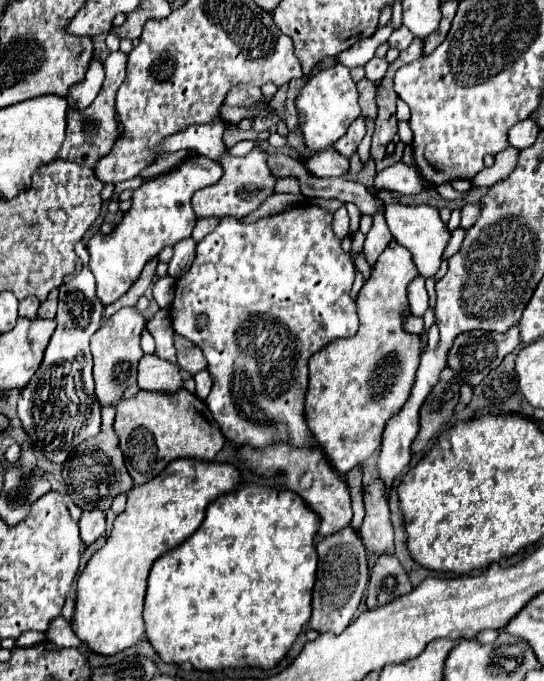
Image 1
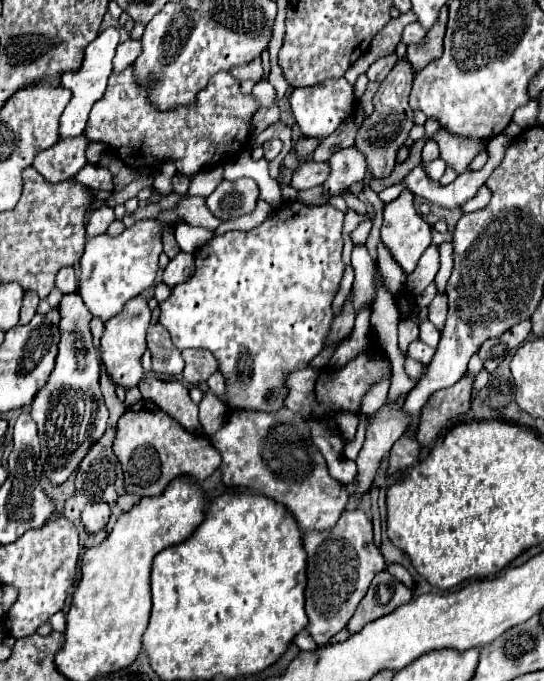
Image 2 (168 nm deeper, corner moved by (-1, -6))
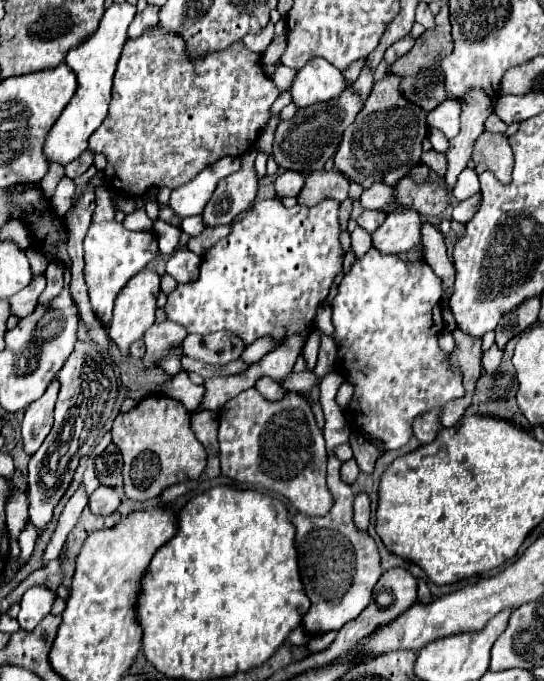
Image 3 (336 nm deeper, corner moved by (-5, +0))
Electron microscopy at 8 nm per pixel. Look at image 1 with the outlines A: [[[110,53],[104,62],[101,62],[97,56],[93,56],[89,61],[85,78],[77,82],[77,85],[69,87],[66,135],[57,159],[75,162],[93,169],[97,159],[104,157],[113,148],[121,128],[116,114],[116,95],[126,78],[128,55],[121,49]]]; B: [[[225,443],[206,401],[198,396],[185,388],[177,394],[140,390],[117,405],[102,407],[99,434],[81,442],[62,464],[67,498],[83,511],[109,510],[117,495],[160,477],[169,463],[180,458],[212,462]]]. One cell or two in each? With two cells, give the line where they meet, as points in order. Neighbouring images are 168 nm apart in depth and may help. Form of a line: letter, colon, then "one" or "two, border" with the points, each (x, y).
A: two, border (104, 62), (104, 78), (95, 97), (83, 109), (68, 109)
B: two, border (116, 405), (113, 429), (119, 440), (125, 469), (134, 484)

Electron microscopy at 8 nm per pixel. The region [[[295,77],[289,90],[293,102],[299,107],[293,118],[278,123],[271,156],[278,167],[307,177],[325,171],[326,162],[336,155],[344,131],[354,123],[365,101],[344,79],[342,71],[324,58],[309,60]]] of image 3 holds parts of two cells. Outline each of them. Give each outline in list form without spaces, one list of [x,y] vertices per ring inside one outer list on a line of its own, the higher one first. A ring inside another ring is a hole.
[[[321,57],[309,60],[297,71],[295,77],[289,90],[295,105],[302,109],[318,102],[330,101],[340,96],[349,86],[349,82],[342,76],[342,71]]]
[[[353,85],[347,86],[340,96],[315,105],[298,107],[293,118],[280,121],[276,128],[272,158],[278,167],[307,177],[325,171],[325,164],[333,159],[342,141],[344,131],[354,123],[356,116],[363,110],[365,101]]]

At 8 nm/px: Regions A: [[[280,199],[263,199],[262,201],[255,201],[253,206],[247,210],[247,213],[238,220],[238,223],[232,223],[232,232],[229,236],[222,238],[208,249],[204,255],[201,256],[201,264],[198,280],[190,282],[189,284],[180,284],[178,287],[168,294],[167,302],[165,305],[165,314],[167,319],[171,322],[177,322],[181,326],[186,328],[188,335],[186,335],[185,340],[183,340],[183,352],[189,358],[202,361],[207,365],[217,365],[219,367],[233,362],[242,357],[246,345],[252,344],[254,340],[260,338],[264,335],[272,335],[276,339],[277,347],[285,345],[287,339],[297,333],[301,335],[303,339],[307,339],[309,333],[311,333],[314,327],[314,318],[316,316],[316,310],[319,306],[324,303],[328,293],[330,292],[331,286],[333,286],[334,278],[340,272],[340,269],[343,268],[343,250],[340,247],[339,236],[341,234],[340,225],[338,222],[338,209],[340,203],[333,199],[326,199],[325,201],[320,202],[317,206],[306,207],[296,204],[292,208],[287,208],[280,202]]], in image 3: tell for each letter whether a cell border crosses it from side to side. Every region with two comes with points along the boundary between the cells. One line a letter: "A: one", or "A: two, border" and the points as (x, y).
A: two, border (188, 334), (207, 334), (217, 330), (226, 330), (234, 332), (246, 344)

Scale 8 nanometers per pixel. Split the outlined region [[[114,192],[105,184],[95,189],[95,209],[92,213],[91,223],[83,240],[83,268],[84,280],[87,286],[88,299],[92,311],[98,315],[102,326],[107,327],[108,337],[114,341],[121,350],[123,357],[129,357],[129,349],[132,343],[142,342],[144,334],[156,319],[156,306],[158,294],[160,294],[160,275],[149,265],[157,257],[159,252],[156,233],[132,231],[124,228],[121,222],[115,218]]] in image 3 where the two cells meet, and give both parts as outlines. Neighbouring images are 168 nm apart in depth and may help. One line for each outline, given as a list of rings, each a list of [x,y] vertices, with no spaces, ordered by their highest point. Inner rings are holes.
[[[105,184],[95,189],[95,209],[83,240],[84,280],[92,311],[102,326],[107,327],[113,318],[113,305],[122,288],[131,278],[149,267],[159,252],[156,233],[132,231],[124,228],[115,218],[114,192]]]
[[[150,267],[144,268],[138,274],[135,274],[127,286],[120,290],[118,297],[113,305],[113,318],[107,326],[108,337],[114,341],[121,350],[123,357],[129,357],[129,349],[132,343],[142,342],[144,334],[156,319],[156,306],[158,294],[160,294],[160,275]]]

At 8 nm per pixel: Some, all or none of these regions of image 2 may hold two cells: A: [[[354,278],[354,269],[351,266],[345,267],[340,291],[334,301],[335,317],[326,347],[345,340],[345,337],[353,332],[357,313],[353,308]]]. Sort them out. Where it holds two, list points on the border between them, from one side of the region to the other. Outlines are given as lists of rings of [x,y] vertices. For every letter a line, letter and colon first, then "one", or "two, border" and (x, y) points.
A: two, border (351, 289), (343, 299), (339, 312), (335, 315)

